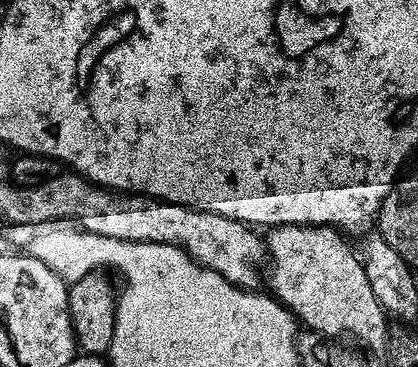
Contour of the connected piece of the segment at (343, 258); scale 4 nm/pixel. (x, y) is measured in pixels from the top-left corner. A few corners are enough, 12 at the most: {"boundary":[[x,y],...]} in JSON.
{"boundary":[[329,225],[266,233],[267,288],[305,330],[387,350],[390,318]]}

